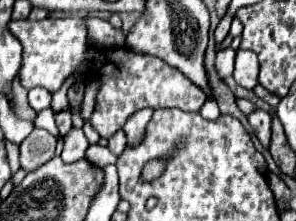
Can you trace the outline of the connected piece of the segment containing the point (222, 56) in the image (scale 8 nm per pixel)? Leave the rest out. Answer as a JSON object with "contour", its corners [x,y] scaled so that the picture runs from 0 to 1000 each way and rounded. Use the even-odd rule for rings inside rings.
{"contour":[[[743,222],[736,249],[730,249],[730,303],[736,303],[743,348],[770,348],[784,330],[784,312],[791,312],[791,231],[770,222],[757,240],[757,222]]]}

